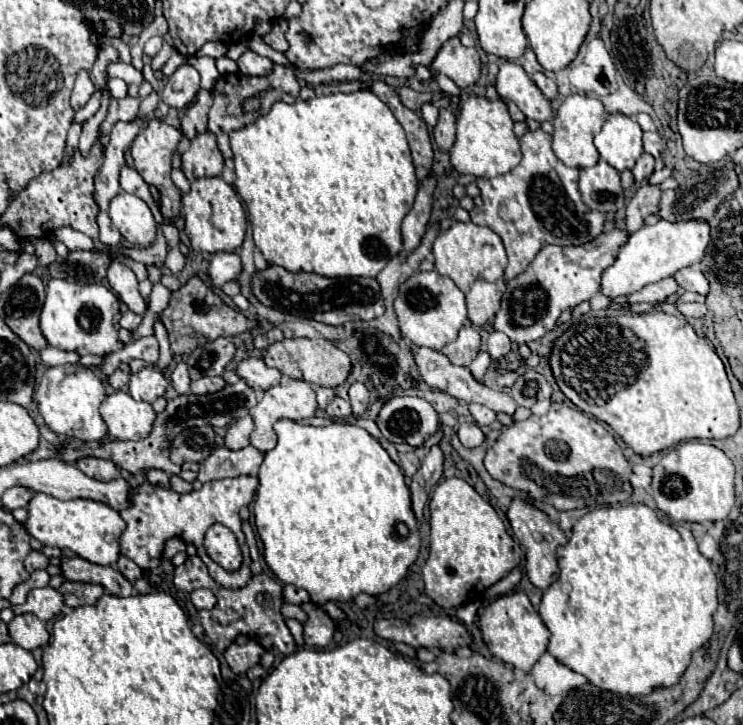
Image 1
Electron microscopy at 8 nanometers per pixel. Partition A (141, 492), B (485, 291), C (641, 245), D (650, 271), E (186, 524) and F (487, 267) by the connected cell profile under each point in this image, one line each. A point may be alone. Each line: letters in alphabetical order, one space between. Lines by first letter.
A E
B
C D
F

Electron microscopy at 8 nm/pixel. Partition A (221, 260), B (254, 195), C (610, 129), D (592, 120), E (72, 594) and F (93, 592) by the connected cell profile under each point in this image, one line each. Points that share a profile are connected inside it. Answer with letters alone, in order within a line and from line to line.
A
B
C
D
E F

